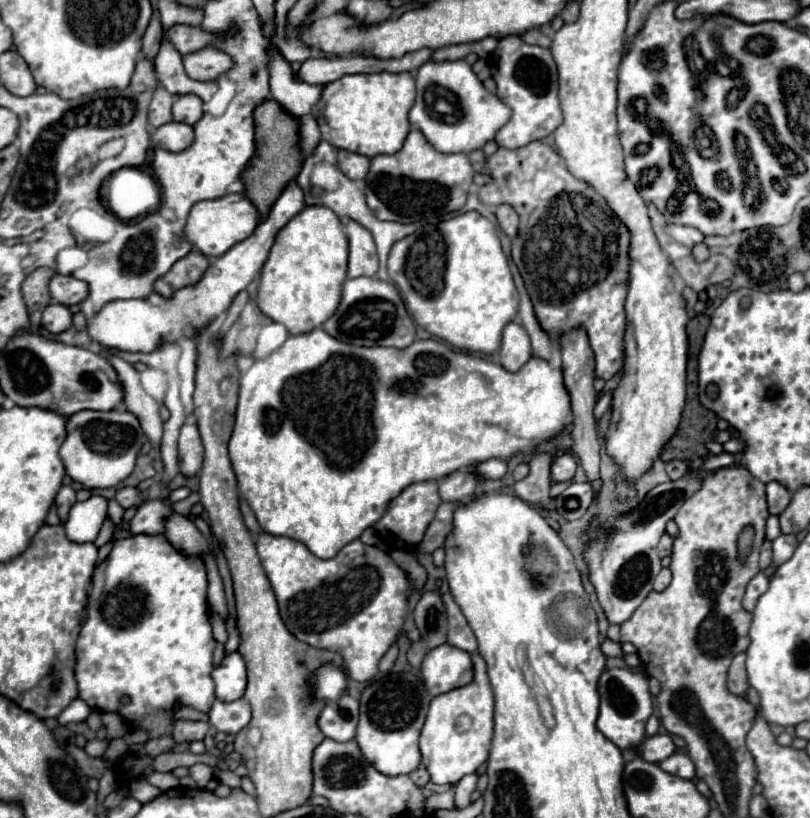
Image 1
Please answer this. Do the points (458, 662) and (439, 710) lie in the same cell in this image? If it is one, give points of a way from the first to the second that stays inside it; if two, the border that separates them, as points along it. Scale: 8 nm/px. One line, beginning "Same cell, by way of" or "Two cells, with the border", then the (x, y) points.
Two cells, with the border (432, 697), (468, 686), (473, 682), (474, 664), (472, 653)

